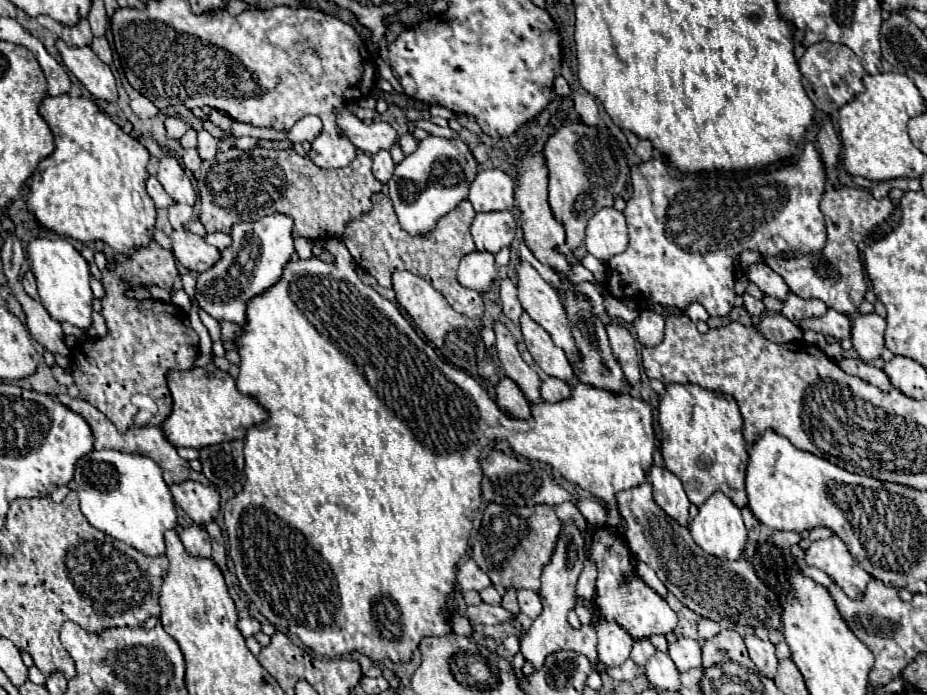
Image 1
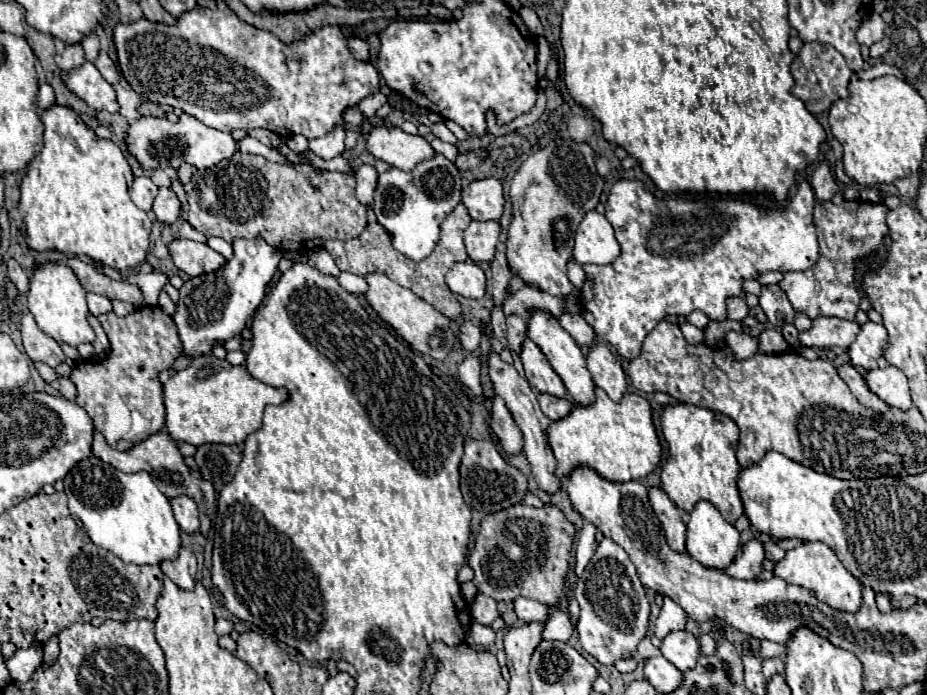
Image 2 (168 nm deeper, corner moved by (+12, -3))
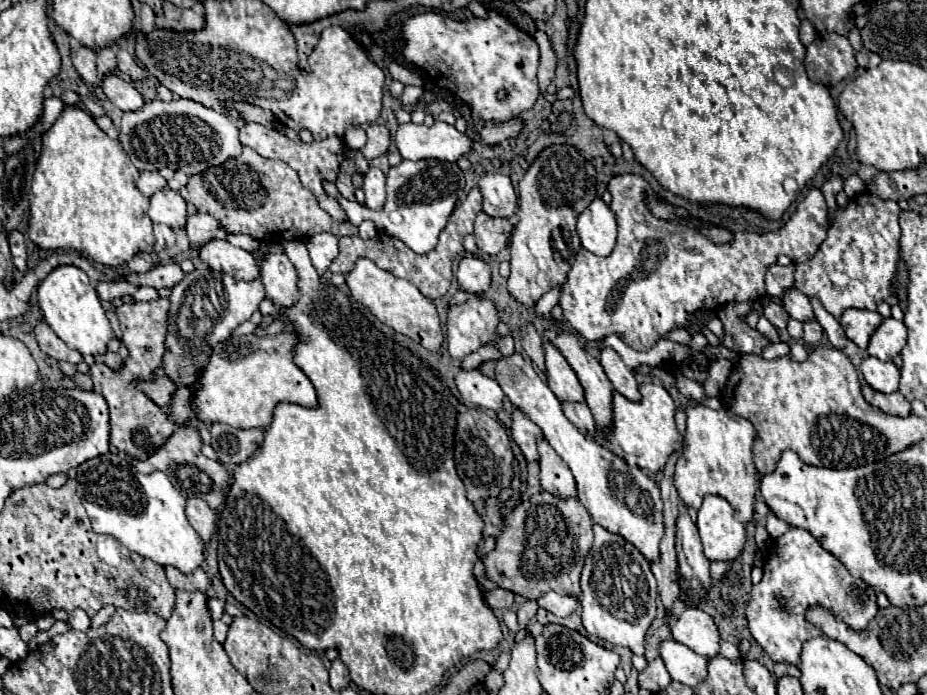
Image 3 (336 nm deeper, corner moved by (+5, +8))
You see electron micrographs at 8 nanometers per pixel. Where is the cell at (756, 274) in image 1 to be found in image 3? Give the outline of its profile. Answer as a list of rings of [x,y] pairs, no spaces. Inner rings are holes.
[[[787,289],[781,297],[783,309],[797,321],[807,321],[813,317],[813,309],[809,303],[809,297],[803,295],[799,289]]]

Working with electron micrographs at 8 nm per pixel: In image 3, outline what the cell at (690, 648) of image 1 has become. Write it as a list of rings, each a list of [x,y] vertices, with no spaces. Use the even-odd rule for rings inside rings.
[[[687,607],[677,623],[671,627],[671,635],[677,643],[687,645],[691,651],[703,657],[715,657],[719,653],[719,633],[713,619],[697,609]]]

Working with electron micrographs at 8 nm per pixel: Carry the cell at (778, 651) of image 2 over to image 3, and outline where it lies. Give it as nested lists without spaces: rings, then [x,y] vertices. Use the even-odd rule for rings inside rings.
[[[793,527],[775,539],[769,559],[763,567],[763,579],[753,585],[753,595],[747,607],[749,631],[773,661],[799,665],[799,651],[803,643],[823,635],[803,617],[807,605],[811,603],[827,607],[837,619],[843,619],[849,627],[855,627],[855,631],[865,629],[877,611],[873,587],[863,579],[853,577],[847,567],[833,553],[823,549],[809,531]],[[779,597],[787,599],[785,609],[779,607]]]

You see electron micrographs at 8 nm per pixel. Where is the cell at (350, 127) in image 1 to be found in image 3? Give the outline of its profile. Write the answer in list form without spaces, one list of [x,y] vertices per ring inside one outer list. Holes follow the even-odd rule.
[[[435,121],[431,127],[403,123],[397,127],[393,139],[401,157],[411,161],[443,159],[453,163],[469,153],[471,143],[465,133],[441,121]]]

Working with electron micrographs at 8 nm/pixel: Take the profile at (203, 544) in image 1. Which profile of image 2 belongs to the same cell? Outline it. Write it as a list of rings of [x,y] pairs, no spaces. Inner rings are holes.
[[[180,548],[176,562],[162,562],[160,570],[182,590],[194,590],[196,584],[196,556],[190,548]]]

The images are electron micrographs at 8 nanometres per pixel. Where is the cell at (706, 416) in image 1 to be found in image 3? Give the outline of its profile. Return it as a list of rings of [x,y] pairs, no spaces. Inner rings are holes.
[[[695,405],[685,409],[687,431],[683,455],[677,459],[675,467],[675,487],[679,497],[693,509],[701,507],[705,495],[721,495],[737,511],[741,523],[749,523],[753,517],[753,501],[757,493],[759,473],[753,465],[751,445],[755,439],[753,427],[747,419],[729,413],[727,409],[709,409],[705,405]]]

